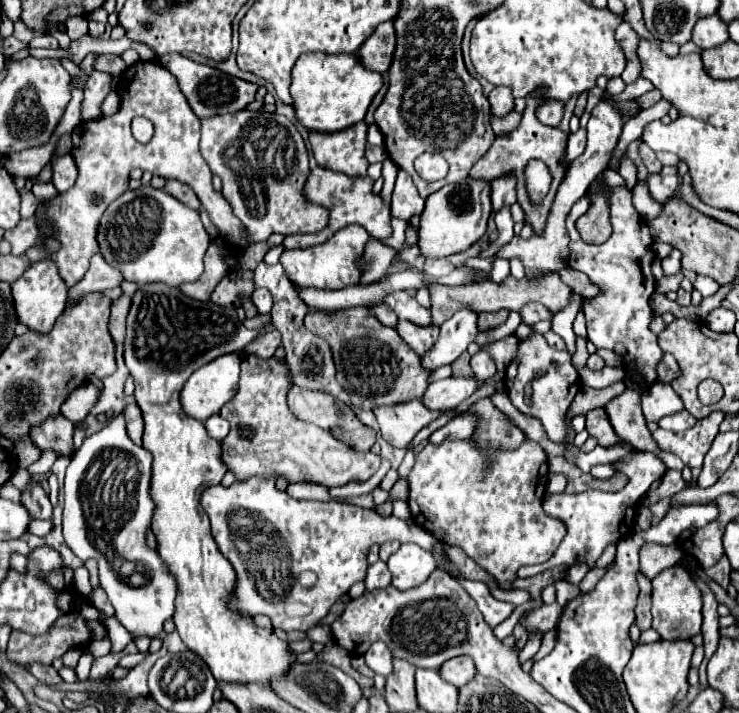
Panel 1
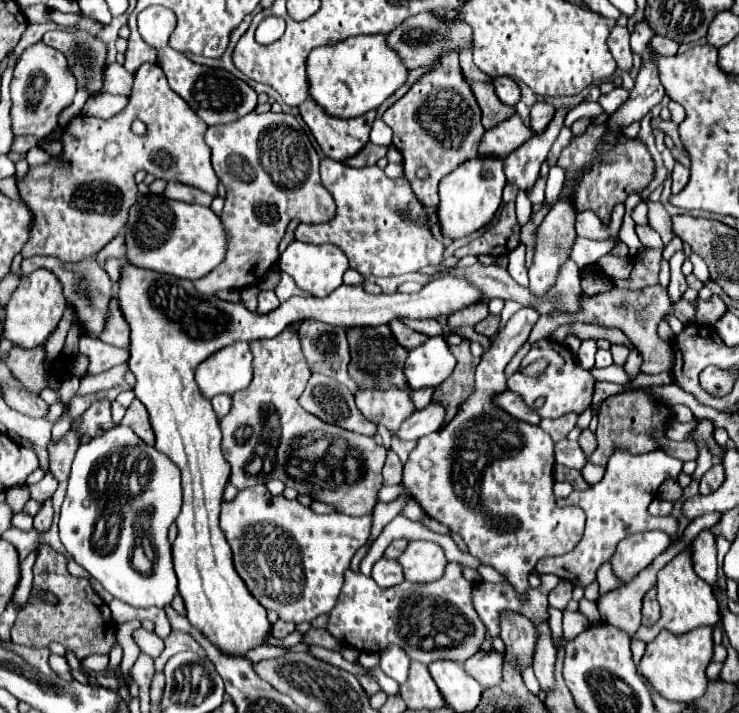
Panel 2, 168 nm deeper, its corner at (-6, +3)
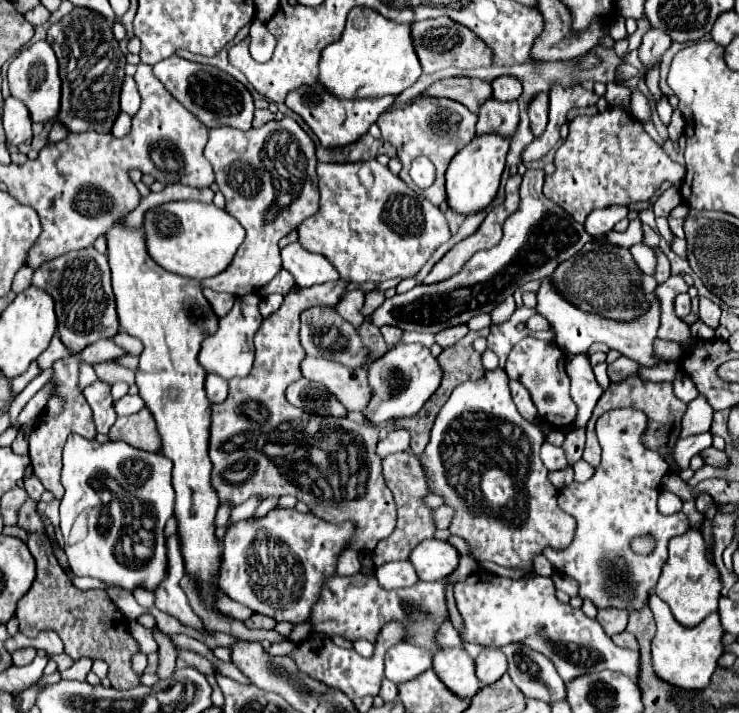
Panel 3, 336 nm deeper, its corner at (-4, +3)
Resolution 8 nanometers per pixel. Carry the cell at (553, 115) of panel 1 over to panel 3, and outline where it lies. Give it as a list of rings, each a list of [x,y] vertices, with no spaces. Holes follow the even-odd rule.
[[[541,92],[529,104],[529,120],[531,120],[531,130],[535,136],[539,136],[545,130],[547,112],[549,112],[549,94]]]

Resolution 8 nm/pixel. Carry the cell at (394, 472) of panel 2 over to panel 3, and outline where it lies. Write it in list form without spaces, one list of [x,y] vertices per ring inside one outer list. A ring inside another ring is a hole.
[[[407,452],[389,454],[383,460],[383,476],[385,476],[385,482],[395,496],[399,520],[397,520],[397,528],[393,530],[393,534],[387,536],[385,540],[381,540],[377,544],[377,548],[373,550],[375,566],[381,566],[381,564],[391,562],[391,560],[407,560],[411,550],[419,542],[433,538],[433,532],[435,532],[433,522],[431,522],[431,508],[423,506],[423,502],[421,502],[421,496],[425,496],[429,490],[425,488],[425,474],[421,472],[421,464],[419,464],[417,456],[411,456]]]

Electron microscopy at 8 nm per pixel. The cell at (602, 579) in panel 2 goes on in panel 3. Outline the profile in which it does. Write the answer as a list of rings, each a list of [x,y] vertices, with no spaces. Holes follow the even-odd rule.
[[[655,592],[649,594],[649,608],[657,622],[657,634],[651,644],[651,662],[653,662],[655,674],[663,682],[669,682],[685,690],[705,688],[709,684],[711,674],[717,668],[717,658],[723,654],[723,644],[721,644],[723,628],[721,628],[717,612],[709,614],[699,626],[685,628],[673,618],[669,606]]]

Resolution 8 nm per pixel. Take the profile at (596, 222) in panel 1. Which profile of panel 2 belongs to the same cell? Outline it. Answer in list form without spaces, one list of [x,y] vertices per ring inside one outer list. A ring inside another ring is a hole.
[[[589,124],[583,136],[571,140],[567,148],[561,150],[557,166],[565,170],[565,180],[575,180],[575,188],[571,190],[571,202],[577,212],[593,210],[603,222],[609,220],[615,204],[625,202],[629,194],[639,194],[647,188],[655,174],[655,162],[647,150],[647,146],[637,138],[627,138],[617,134],[617,144],[609,152],[597,152],[597,144],[607,134],[607,124]]]

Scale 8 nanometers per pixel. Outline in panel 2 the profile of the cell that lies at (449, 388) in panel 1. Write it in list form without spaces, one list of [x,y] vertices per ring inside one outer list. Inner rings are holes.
[[[429,404],[425,410],[411,414],[411,418],[407,418],[401,424],[401,428],[399,428],[399,432],[395,432],[395,436],[399,440],[419,440],[419,438],[439,430],[443,418],[445,418],[445,408],[441,404]]]

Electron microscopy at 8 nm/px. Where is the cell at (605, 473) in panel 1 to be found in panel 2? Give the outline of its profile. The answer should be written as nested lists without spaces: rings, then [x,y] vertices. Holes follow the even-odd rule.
[[[587,462],[587,464],[581,468],[581,474],[583,474],[583,478],[587,480],[587,484],[589,484],[589,486],[593,486],[593,484],[597,484],[597,482],[603,478],[603,474],[605,474],[605,468],[601,468],[601,466],[595,466],[595,464]]]

